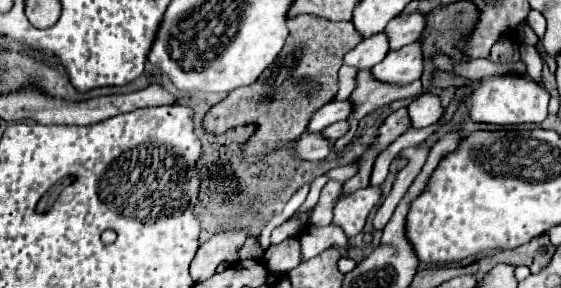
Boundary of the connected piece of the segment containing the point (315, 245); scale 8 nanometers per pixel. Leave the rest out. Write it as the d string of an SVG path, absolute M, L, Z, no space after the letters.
M310 225L302 235L300 235L300 243L302 243L302 261L322 253L328 247L342 247L348 249L348 237L344 237L342 229L336 229L336 225L328 225L328 227L314 227Z

